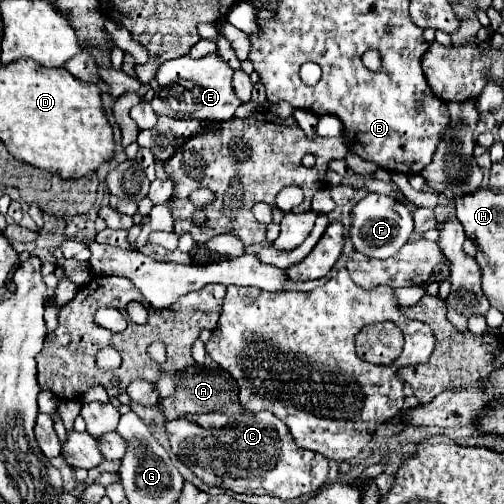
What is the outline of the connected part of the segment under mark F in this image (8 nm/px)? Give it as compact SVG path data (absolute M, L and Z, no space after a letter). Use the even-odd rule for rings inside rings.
M367 194L355 208L351 210L351 230L349 238L357 252L363 252L373 258L391 258L399 252L399 248L413 234L413 218L411 212L397 200L381 194Z

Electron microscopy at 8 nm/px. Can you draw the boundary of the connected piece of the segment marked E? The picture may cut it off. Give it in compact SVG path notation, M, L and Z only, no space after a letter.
M207 54L199 60L191 56L181 56L175 60L167 60L157 68L157 82L159 90L151 102L157 116L171 116L171 118L215 118L215 120L229 120L241 102L233 94L231 88L231 70L219 54Z

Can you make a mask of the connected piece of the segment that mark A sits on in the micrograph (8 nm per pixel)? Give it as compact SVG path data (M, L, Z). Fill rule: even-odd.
M189 366L181 370L175 378L175 392L169 398L159 398L159 408L163 412L165 420L173 420L177 416L187 416L187 414L205 414L205 412L219 412L225 416L235 416L241 414L241 402L237 396L237 386L235 380L227 374L217 370L205 370L205 366Z

